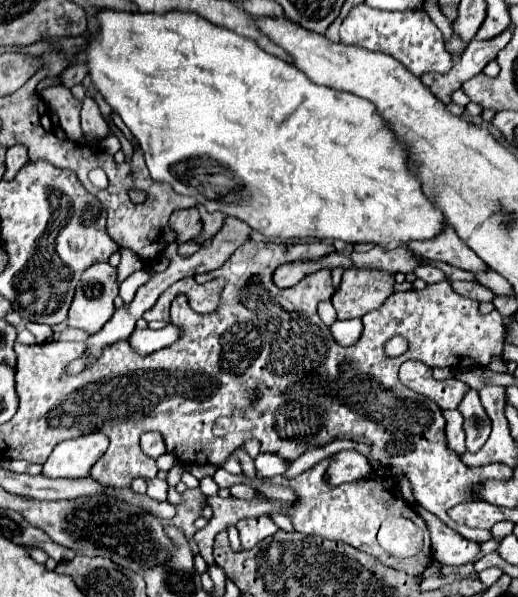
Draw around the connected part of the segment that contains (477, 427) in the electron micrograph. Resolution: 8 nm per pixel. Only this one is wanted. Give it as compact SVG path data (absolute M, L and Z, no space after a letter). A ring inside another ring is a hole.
M478 391L466 393L458 411L464 415L464 431L466 431L466 449L470 453L478 453L490 435L490 419L484 413Z

